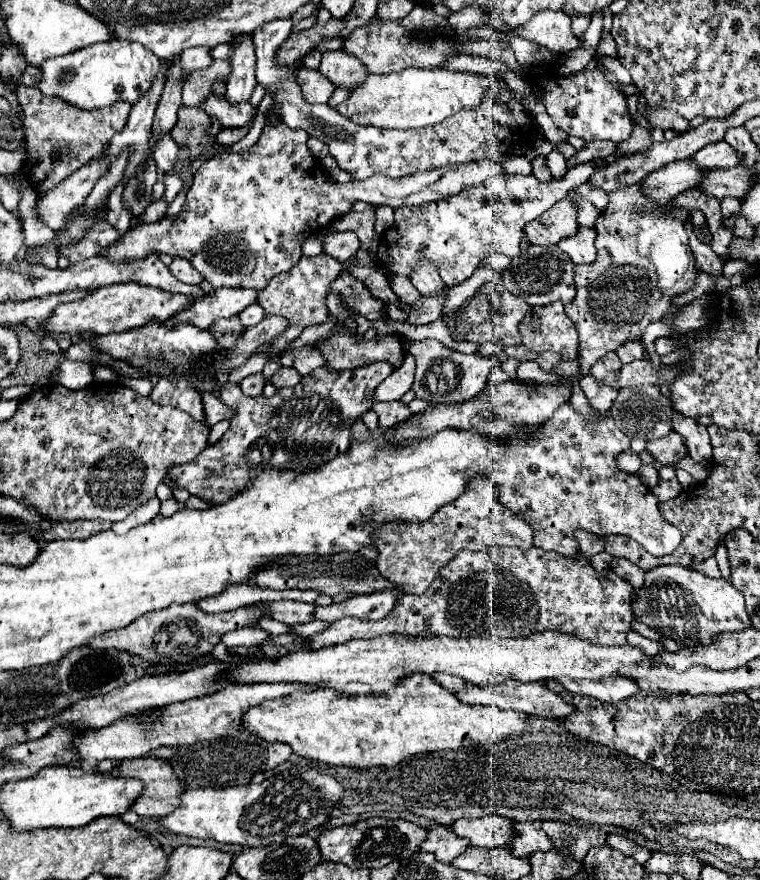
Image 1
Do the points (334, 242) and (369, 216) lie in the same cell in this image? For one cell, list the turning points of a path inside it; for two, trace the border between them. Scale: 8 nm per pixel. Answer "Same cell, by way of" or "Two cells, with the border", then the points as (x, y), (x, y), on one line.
Two cells, with the border (327, 229), (331, 230), (332, 232), (352, 231), (352, 234), (356, 234), (356, 238), (359, 238), (360, 248)

